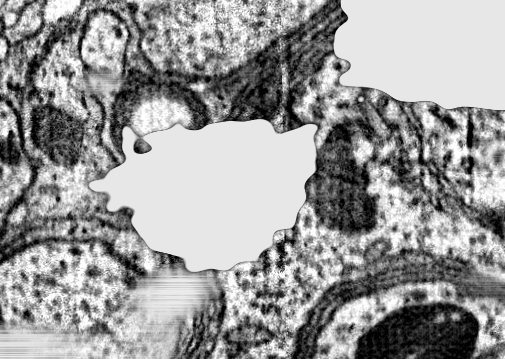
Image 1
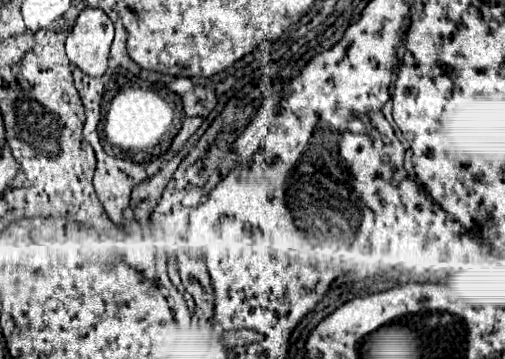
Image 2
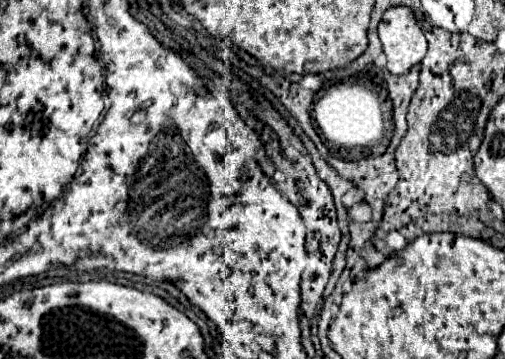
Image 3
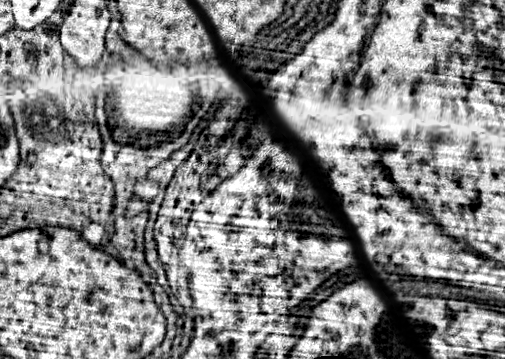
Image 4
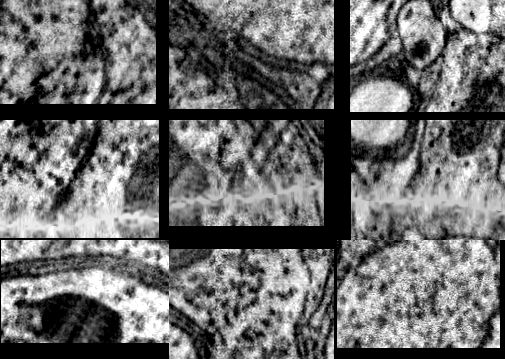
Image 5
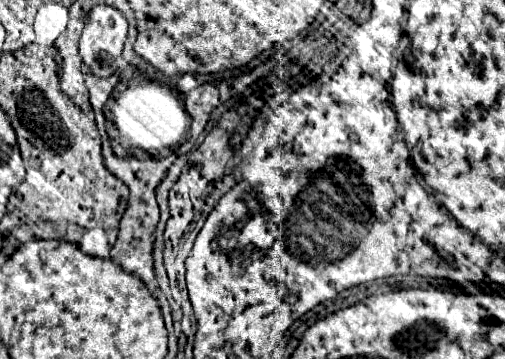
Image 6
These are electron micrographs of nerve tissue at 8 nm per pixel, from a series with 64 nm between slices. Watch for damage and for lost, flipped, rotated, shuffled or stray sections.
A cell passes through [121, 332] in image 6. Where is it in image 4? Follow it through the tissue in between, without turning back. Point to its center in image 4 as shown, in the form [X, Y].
[78, 314]

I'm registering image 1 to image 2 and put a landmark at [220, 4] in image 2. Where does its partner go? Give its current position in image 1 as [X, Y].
[234, 5]

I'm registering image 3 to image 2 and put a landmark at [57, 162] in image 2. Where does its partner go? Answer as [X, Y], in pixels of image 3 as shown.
[433, 159]

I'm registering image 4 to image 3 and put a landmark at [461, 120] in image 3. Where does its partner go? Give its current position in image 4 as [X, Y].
[36, 107]

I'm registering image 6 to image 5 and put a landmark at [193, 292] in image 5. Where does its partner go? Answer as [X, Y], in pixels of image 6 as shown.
[301, 284]

